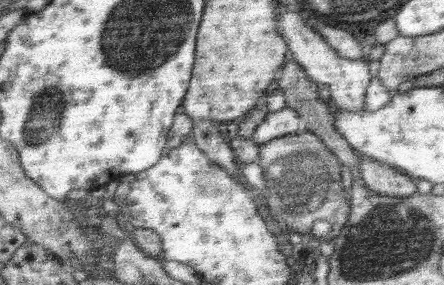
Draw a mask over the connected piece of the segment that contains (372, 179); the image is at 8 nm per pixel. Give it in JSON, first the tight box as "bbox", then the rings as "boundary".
{"bbox":[359,156,417,198],"boundary":[[[361,156],[359,168],[360,176],[365,177],[374,192],[382,192],[382,196],[400,196],[408,198],[417,192],[417,183],[404,172],[389,167],[373,158]]]}

